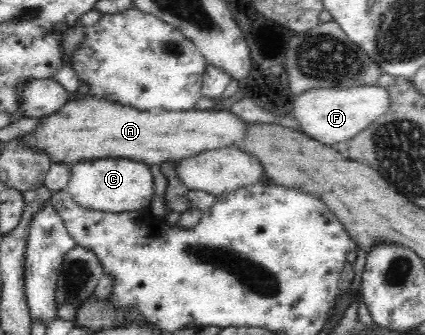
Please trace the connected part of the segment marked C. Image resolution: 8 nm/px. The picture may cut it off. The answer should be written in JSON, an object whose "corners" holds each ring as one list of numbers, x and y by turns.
{"corners":[[101,158,82,161,71,165,71,177,65,190,77,205,93,211,123,213,148,210,155,196,153,175,149,167,150,165,145,164,144,161,132,158]]}

